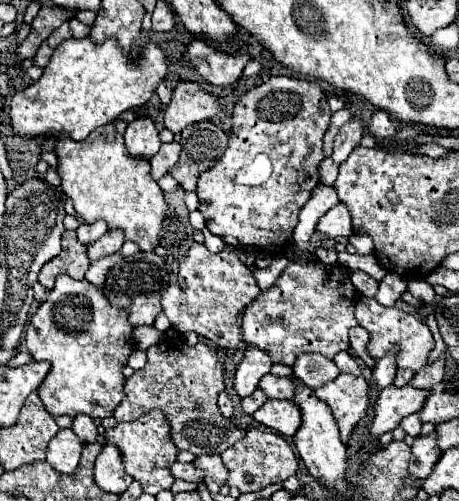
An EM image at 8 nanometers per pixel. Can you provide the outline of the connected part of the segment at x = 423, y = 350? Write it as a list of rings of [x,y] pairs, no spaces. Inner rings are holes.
[[[361,298],[357,308],[355,308],[355,318],[357,322],[371,334],[371,342],[367,346],[367,354],[373,360],[379,360],[387,354],[387,350],[395,344],[401,344],[401,352],[397,356],[397,364],[399,368],[413,368],[419,370],[427,364],[427,358],[431,354],[431,350],[435,348],[435,340],[431,330],[427,328],[425,322],[417,320],[415,316],[399,310],[399,308],[385,308],[381,304],[377,304],[375,298]]]

